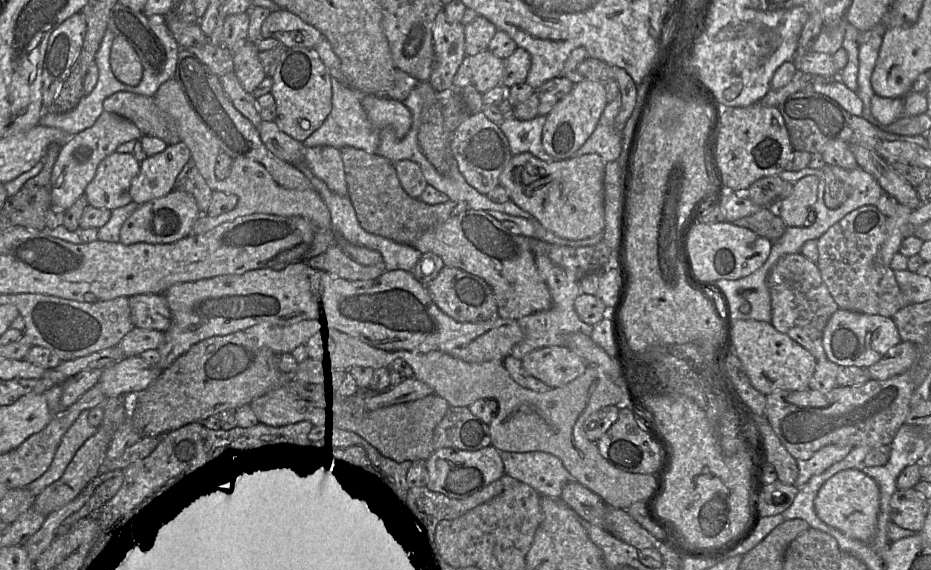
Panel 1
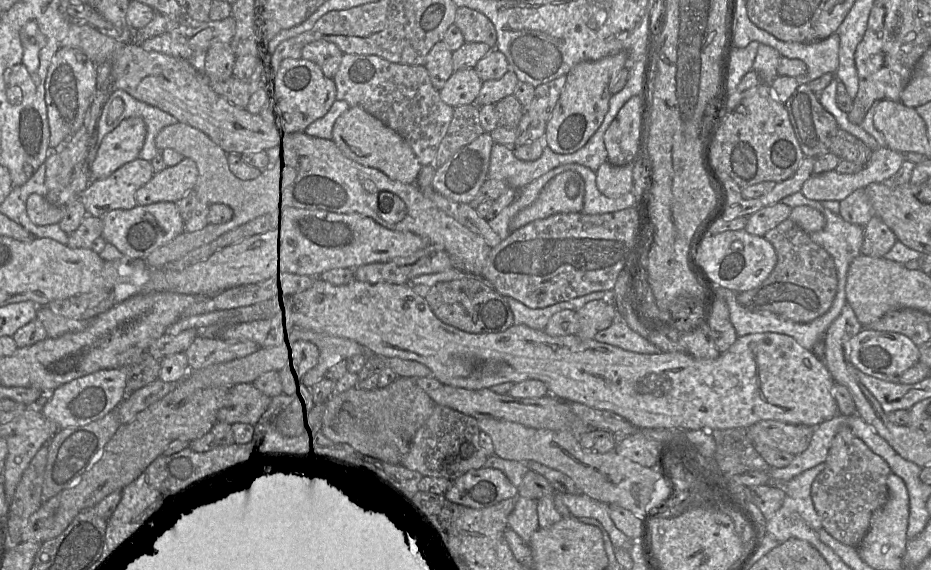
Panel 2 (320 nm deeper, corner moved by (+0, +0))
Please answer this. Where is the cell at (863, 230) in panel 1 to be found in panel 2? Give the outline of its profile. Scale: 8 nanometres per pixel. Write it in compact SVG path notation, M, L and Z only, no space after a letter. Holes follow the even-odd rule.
M874 215L864 227L861 254L870 257L884 257L897 241L894 232Z

